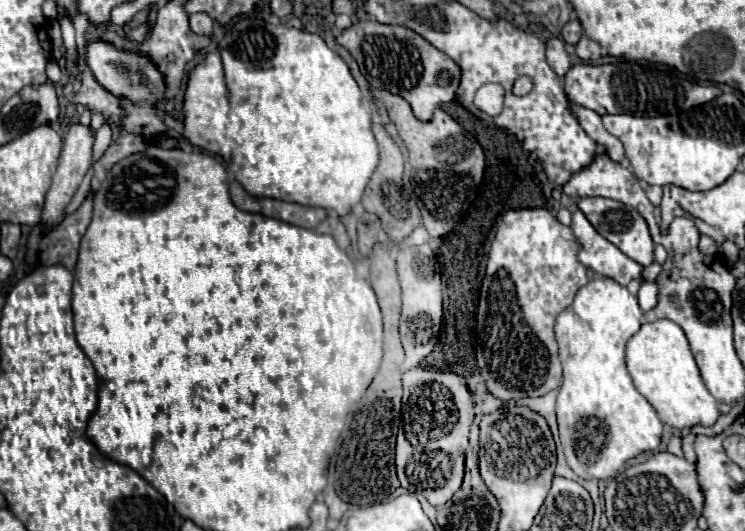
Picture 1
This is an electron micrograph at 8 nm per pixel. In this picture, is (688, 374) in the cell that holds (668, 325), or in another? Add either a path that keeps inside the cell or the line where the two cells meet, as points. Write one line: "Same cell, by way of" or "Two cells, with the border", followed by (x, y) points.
Same cell, by way of (669, 343), (672, 364)

